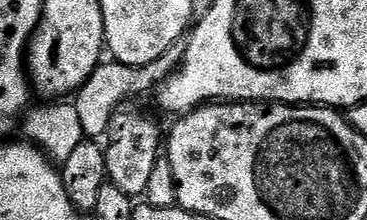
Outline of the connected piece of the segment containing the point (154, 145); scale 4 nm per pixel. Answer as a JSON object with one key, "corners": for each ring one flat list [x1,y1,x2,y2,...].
{"corners":[[123,104,110,118,110,128,104,135,106,152,106,176,109,182,116,184,131,200,143,197,148,188,152,168,156,168,160,151,164,146,164,134,158,131,158,122,150,114,145,114,138,104]]}

